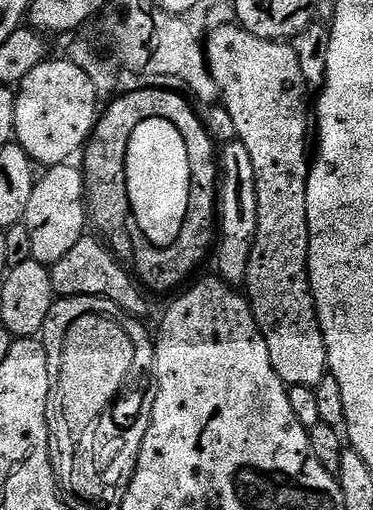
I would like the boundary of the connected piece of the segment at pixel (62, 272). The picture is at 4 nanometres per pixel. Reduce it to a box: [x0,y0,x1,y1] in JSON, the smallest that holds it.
[52,237,145,316]

